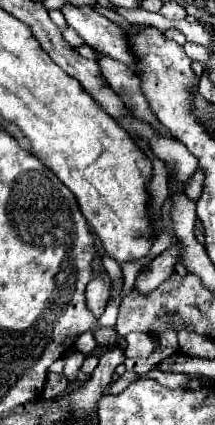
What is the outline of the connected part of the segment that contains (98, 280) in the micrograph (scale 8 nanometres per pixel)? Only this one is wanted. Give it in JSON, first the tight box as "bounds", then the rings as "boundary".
{"bounds":[87,251,111,317],"boundary":[[[97,251],[97,255],[93,257],[93,279],[87,285],[87,303],[89,303],[89,309],[93,309],[95,317],[101,317],[101,313],[105,311],[105,305],[109,303],[109,291],[111,291],[111,279],[109,279],[109,275],[101,263],[101,255]]]}

